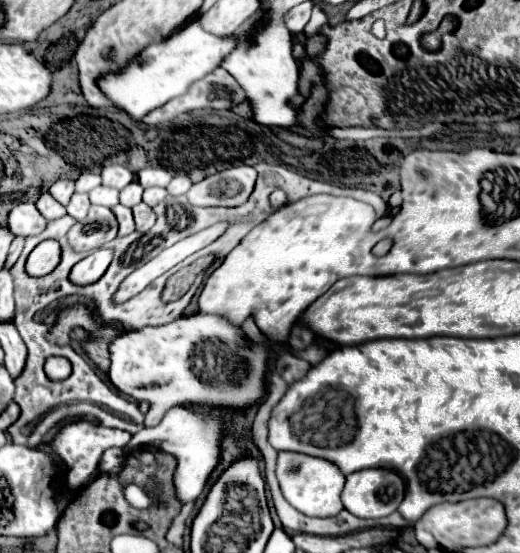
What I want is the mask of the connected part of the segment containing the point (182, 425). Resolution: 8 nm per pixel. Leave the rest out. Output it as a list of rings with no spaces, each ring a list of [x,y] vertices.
[[[176,405],[164,415],[164,419],[156,427],[140,429],[136,435],[132,435],[132,439],[128,441],[128,445],[124,449],[120,449],[120,447],[106,449],[102,455],[102,461],[100,461],[100,473],[106,473],[110,477],[118,477],[120,471],[124,469],[126,459],[132,455],[134,449],[164,451],[164,453],[176,457],[176,461],[178,461],[176,471],[174,471],[174,489],[176,489],[178,501],[182,505],[186,505],[202,493],[210,473],[216,469],[216,465],[220,461],[222,433],[224,433],[224,425],[218,419],[218,413],[208,415],[208,413],[200,413],[196,409],[190,409],[190,407],[178,407]]]

